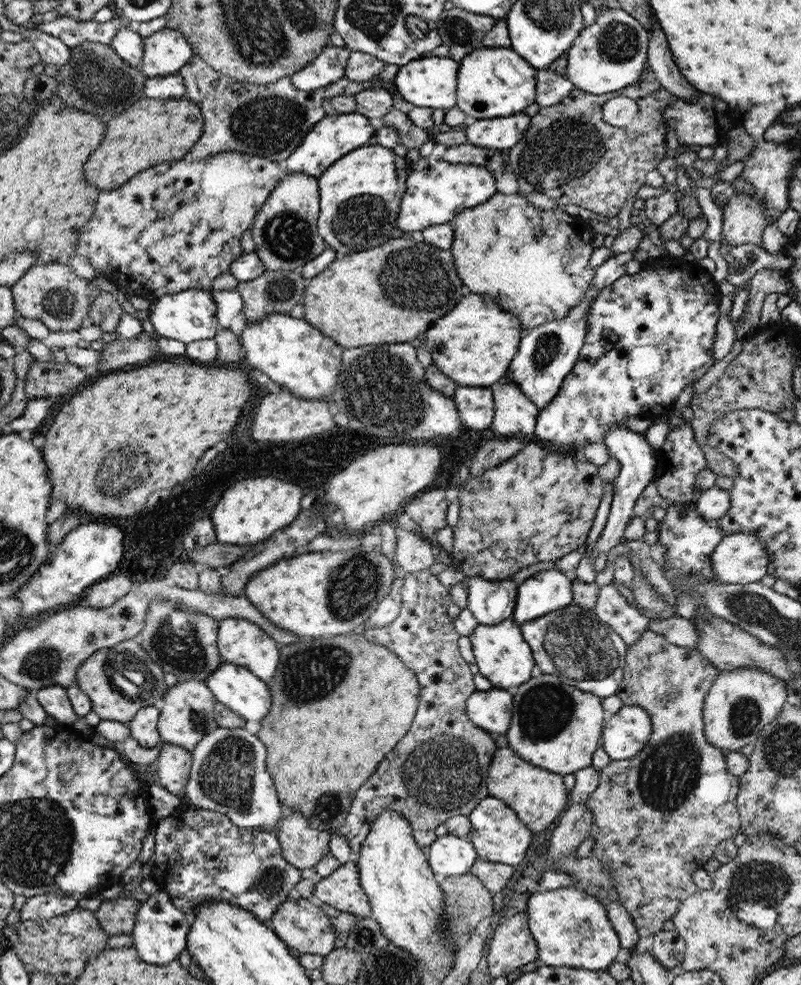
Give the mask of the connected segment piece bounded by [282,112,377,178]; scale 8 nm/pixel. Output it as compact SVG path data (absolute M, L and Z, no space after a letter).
M334 113L326 115L319 123L315 124L315 127L304 138L300 147L295 148L295 153L283 162L284 173L304 172L309 176L318 178L329 167L334 166L343 159L344 155L348 155L350 152L369 144L376 132L376 128L370 123L370 118L364 116L363 113Z

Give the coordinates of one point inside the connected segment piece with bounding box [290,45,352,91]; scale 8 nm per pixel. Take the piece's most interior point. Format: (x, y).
(329, 66)

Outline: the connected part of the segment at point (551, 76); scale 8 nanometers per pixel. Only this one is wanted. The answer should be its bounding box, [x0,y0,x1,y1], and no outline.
[535,69,574,107]

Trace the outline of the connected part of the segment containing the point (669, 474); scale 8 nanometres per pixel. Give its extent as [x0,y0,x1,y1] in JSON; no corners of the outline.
[655,421,706,504]

